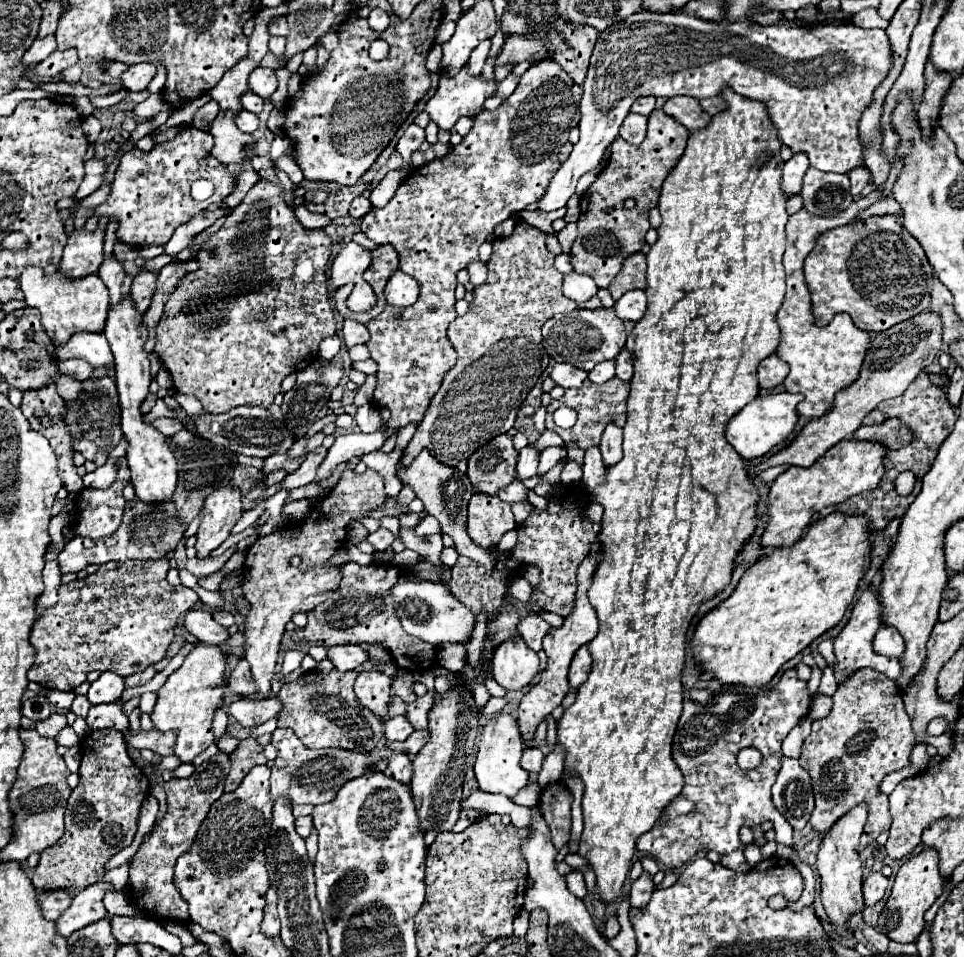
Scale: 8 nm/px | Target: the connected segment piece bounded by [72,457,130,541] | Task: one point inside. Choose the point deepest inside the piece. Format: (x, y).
(105, 508)

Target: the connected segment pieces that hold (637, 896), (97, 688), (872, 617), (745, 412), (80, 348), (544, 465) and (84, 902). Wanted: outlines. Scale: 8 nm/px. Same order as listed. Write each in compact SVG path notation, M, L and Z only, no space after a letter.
M642 873L630 887L630 905L636 909L644 909L650 901L652 891L654 891L652 877L648 873Z
M102 673L88 691L88 699L92 705L100 705L100 703L112 703L116 701L124 691L124 677L116 675L116 673Z
M866 587L864 593L860 595L860 599L856 601L854 609L852 609L852 615L850 615L848 623L844 625L840 635L834 639L834 655L836 655L834 673L836 673L838 683L842 683L842 679L848 679L854 671L858 671L862 667L876 669L876 671L888 675L890 679L898 679L902 675L902 667L898 665L896 659L882 657L882 655L874 653L874 649L872 649L872 641L874 641L874 635L880 629L880 625L882 625L882 601L880 601L878 589L876 587Z
M788 391L754 397L748 405L744 405L726 423L726 439L728 439L728 443L744 459L762 457L764 453L768 453L774 445L784 441L794 431L794 425L798 421L798 413L796 413L798 401L802 401L802 393L788 393Z
M76 333L70 337L70 341L62 347L56 349L58 359L68 359L68 357L78 357L88 361L94 369L106 367L108 371L114 371L114 357L110 347L106 345L106 337L102 333Z
M546 447L540 453L540 473L546 473L548 469L552 469L554 465L558 465L560 461L566 461L566 449L564 447Z
M104 881L78 891L72 899L72 905L56 919L58 935L70 937L74 931L78 931L94 921L104 919L108 915L102 905L102 897L106 891L114 891L114 887Z

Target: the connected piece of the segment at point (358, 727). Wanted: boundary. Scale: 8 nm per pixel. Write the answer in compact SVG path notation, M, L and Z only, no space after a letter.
M310 671L298 679L284 683L276 699L282 701L282 711L278 713L278 727L292 729L308 749L322 747L342 747L358 753L370 753L378 741L384 737L382 721L362 707L352 691L358 671L336 671L320 673Z

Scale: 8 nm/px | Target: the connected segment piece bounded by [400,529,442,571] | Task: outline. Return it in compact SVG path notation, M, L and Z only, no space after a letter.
M402 529L400 533L402 543L406 545L406 549L412 549L420 555L422 561L430 563L436 567L436 571L442 569L442 561L440 561L440 551L442 551L442 535L432 535L432 537L416 537L414 529Z

